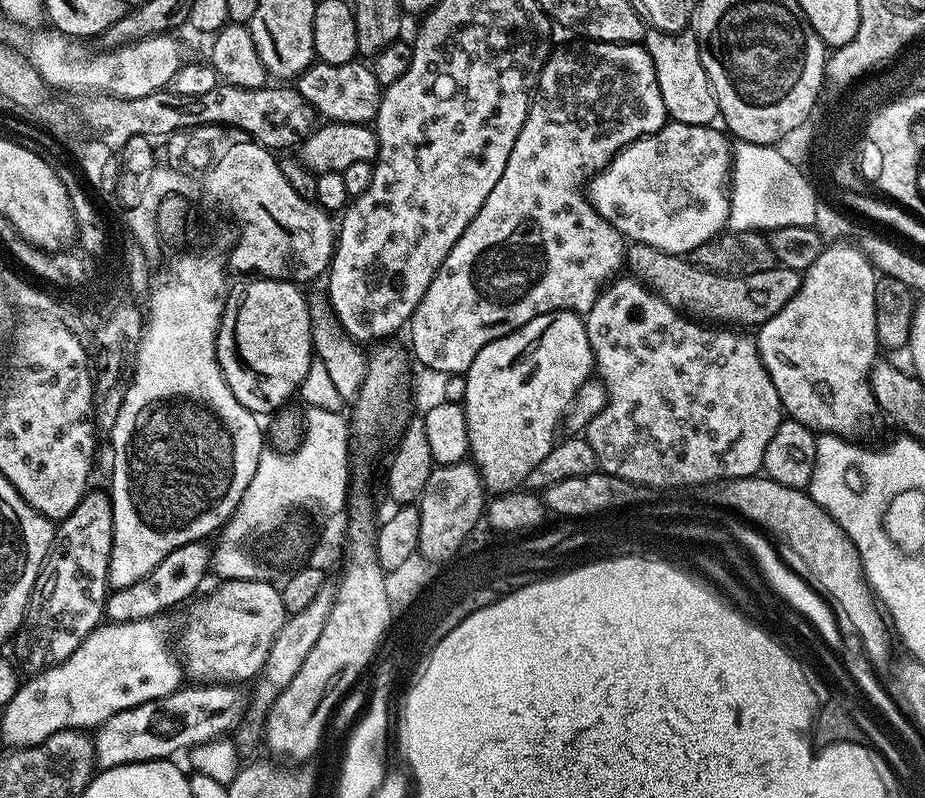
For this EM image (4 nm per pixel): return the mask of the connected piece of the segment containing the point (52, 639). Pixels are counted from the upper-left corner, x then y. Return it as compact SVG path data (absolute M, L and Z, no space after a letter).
M107 491L85 492L71 514L55 525L52 548L36 579L32 597L28 599L24 623L10 644L16 651L15 663L25 673L43 672L74 654L81 642L105 619L106 601L110 595L108 567L113 530L112 498Z

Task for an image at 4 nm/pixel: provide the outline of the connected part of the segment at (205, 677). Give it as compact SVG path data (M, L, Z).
M226 580L216 585L217 588L209 596L201 595L183 609L184 621L180 624L180 637L176 644L174 640L174 648L183 675L192 679L189 681L200 686L236 686L239 680L251 681L259 676L274 638L278 630L282 630L286 613L280 592L272 584Z

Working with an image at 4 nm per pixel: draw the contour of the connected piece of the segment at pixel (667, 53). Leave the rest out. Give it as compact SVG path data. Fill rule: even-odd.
M648 30L644 33L642 46L654 62L654 74L658 78L658 90L662 90L662 102L668 111L668 120L690 126L715 125L720 107L716 95L712 93L706 70L702 66L696 35L690 30L683 32Z

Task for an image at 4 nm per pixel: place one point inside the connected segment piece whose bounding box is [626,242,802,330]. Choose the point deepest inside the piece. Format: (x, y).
(704, 296)

